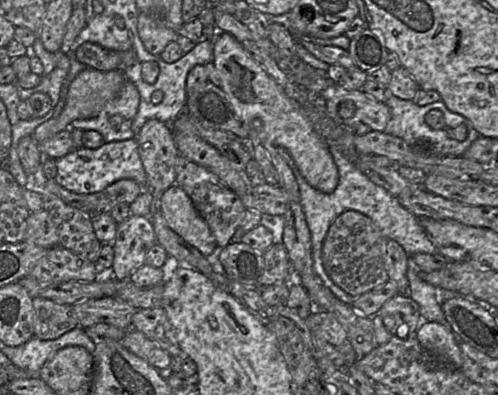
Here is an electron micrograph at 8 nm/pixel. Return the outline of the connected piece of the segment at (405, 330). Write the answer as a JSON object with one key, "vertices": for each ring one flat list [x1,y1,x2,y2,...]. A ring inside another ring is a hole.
{"vertices":[[398,294,387,301,377,315,394,316,395,328,390,333,401,340,417,337,417,329,422,316,419,305,409,295]]}

